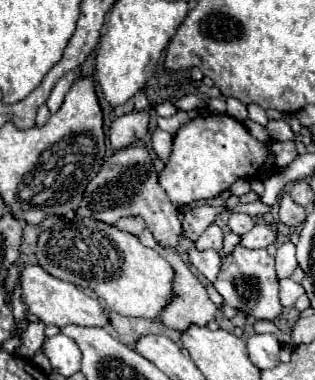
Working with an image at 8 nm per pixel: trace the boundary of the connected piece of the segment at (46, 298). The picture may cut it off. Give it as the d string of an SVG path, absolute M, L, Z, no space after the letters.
M30 265L30 267L22 269L20 285L22 285L24 303L26 303L28 311L34 313L46 325L58 325L58 327L66 327L66 325L106 327L110 323L110 319L106 315L106 309L102 307L102 303L98 299L86 295L84 291L80 291L76 285L72 285L68 281L52 277L40 265Z

